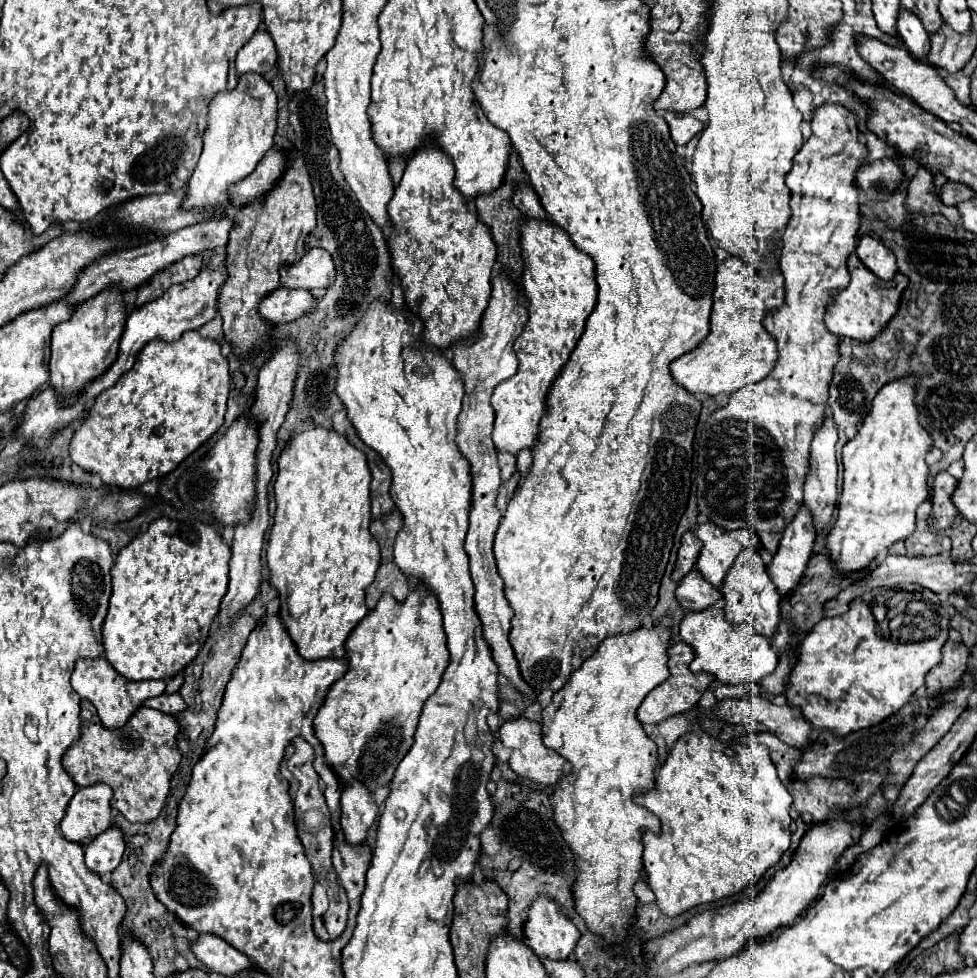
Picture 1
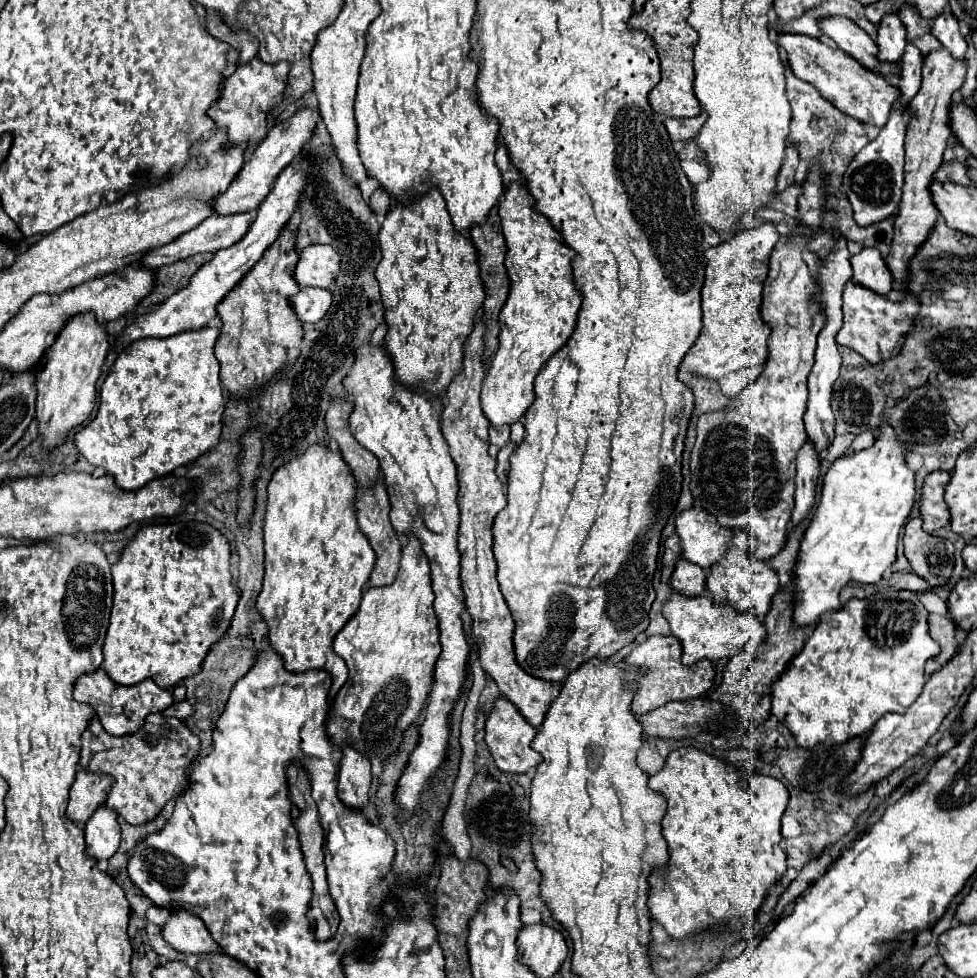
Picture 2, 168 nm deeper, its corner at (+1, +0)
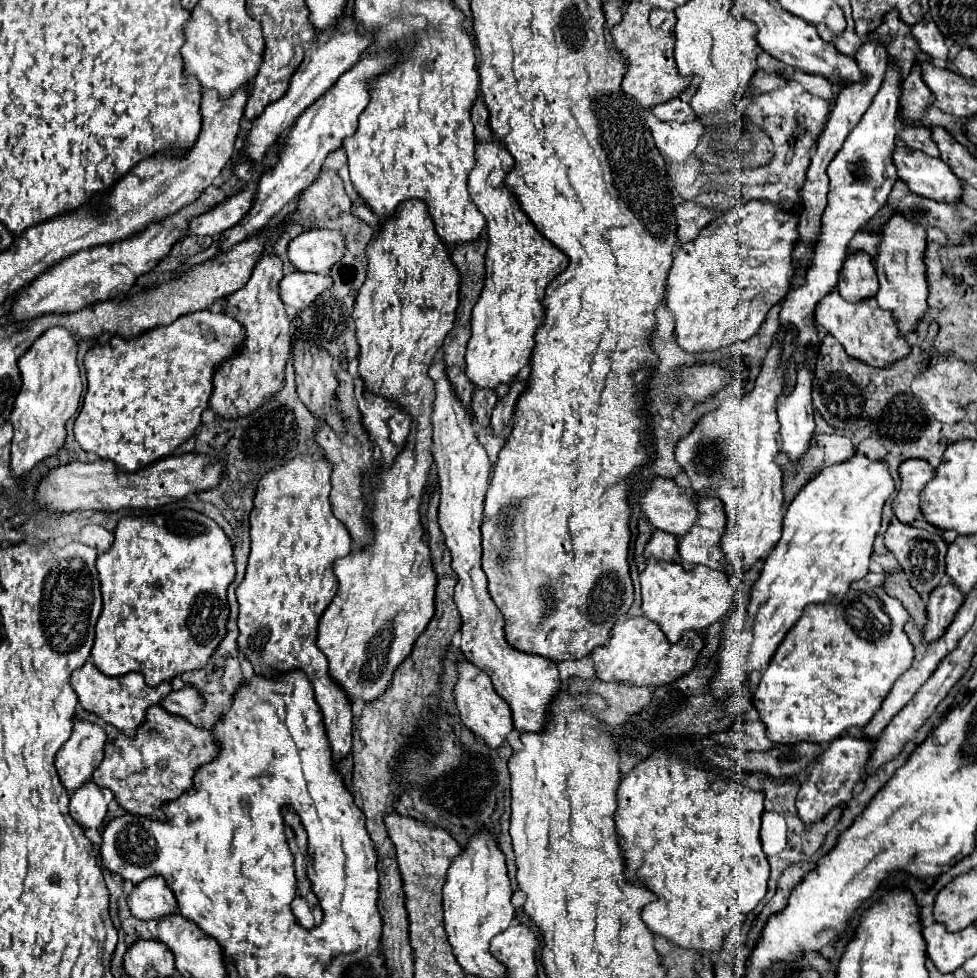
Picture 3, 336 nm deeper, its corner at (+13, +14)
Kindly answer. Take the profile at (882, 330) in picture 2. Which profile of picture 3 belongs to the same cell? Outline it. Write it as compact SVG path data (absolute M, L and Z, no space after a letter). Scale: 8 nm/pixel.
M835 290L817 304L815 320L825 332L829 332L845 348L849 356L853 356L855 360L863 360L873 368L887 368L897 360L903 360L911 352L911 346L905 340L905 336L899 334L891 312L881 310L875 298L869 298L859 304L849 304Z

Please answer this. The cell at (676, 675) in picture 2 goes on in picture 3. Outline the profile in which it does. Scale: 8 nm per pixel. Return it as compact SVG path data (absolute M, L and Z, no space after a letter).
M637 616L617 622L611 632L611 642L607 642L601 648L595 648L591 652L591 658L599 680L627 682L633 686L661 686L689 672L701 648L703 648L703 640L699 640L699 632L687 630L683 632L677 644L669 644L669 640L665 640L665 634L655 622L651 622L645 616Z

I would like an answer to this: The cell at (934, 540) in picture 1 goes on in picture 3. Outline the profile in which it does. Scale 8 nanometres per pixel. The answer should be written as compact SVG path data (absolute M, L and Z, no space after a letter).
M891 518L891 524L889 524L887 532L885 532L885 548L889 552L893 552L893 556L901 564L903 572L907 574L909 584L915 588L915 592L919 592L921 598L929 596L931 590L941 584L941 580L945 576L947 544L945 544L945 540L939 534L927 532L927 530L903 524L897 518Z

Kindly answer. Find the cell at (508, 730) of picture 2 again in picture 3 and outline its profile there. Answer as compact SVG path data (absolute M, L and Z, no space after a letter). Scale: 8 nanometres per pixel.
M459 660L457 662L457 682L453 686L453 698L461 716L461 722L479 738L485 740L487 746L499 748L507 734L513 732L513 720L511 720L511 708L509 704L495 692L491 678L487 676L487 672L483 672L481 668L473 666L469 660Z

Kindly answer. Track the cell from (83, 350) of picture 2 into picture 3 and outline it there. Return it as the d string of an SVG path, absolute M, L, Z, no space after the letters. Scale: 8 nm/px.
M61 326L49 328L19 358L23 386L15 398L9 422L13 426L11 440L11 476L23 480L35 464L57 456L65 444L65 424L77 412L83 384L77 368L77 340Z

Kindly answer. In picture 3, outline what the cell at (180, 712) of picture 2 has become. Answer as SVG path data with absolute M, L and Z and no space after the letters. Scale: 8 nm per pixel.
M185 686L183 690L171 692L161 700L161 706L167 712L177 714L181 718L191 718L193 714L201 712L203 704L205 704L205 700L203 700L201 692L197 692L193 686Z

